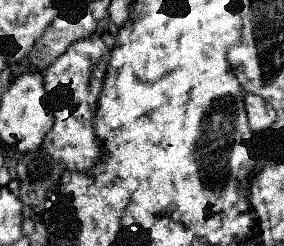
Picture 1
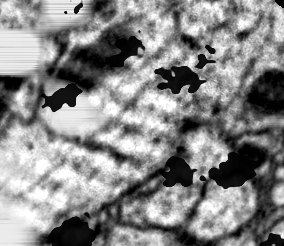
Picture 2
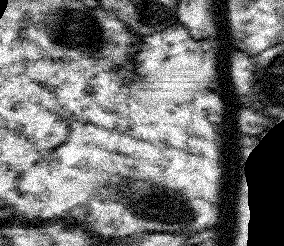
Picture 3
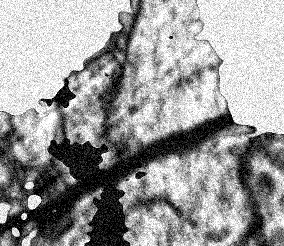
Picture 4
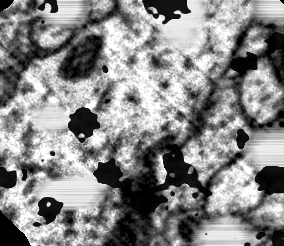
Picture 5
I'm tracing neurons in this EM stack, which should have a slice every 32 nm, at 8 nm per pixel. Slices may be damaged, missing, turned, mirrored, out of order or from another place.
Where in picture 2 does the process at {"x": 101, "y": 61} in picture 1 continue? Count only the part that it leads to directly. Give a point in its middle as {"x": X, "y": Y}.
{"x": 166, "y": 200}

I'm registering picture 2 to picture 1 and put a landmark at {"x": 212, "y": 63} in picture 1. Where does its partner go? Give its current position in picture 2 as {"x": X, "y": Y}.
{"x": 50, "y": 124}

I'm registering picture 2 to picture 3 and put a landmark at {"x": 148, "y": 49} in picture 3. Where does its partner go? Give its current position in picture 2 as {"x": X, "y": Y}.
{"x": 220, "y": 139}

